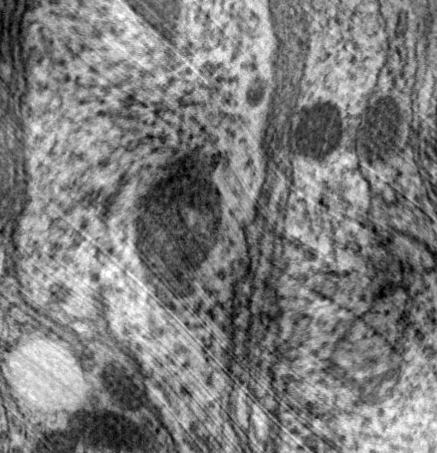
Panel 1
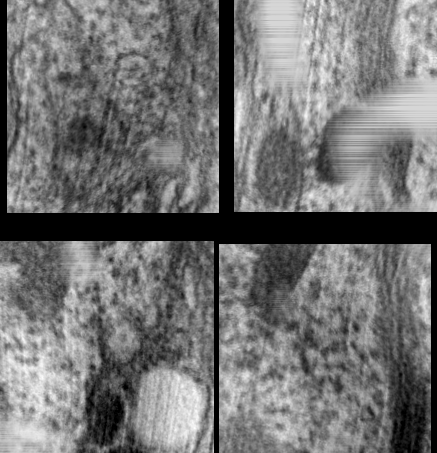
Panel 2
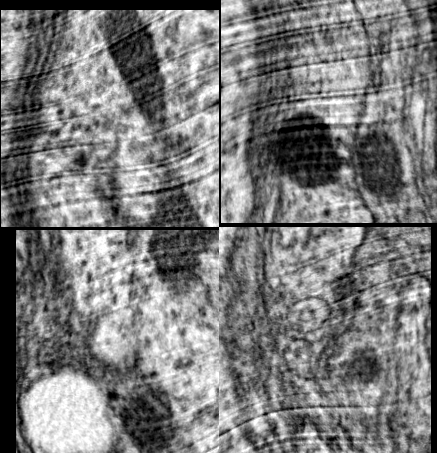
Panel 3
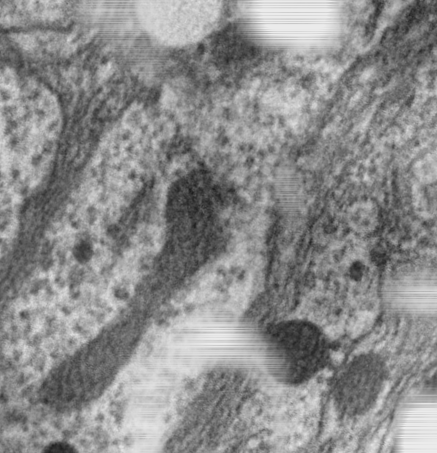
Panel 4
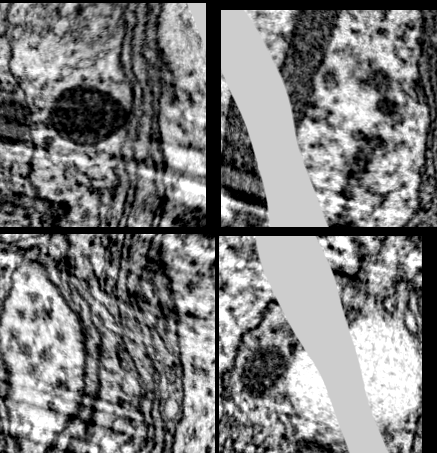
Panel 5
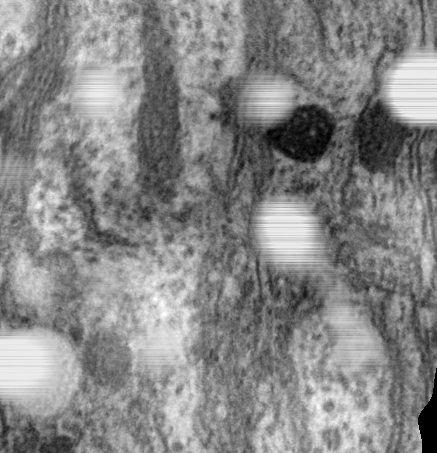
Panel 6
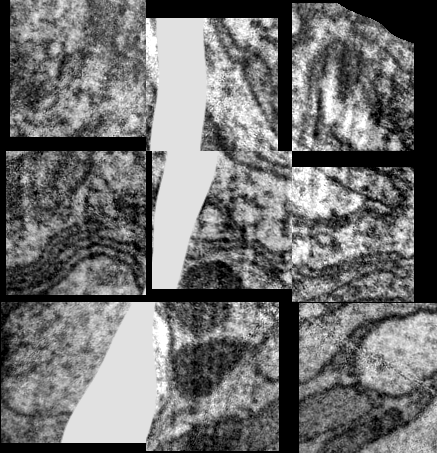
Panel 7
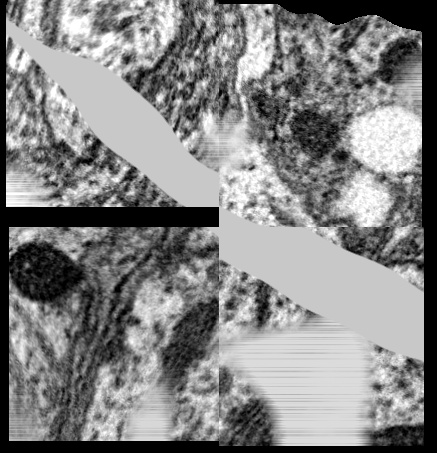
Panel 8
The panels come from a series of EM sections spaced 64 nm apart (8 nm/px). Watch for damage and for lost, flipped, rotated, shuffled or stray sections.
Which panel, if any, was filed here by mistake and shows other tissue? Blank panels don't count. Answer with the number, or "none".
7

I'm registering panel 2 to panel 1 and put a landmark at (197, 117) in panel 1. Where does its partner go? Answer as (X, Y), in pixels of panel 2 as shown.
(233, 381)

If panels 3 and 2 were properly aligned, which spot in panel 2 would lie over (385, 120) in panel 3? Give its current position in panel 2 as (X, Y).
(271, 112)

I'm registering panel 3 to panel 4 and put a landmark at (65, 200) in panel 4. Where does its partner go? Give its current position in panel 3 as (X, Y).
(38, 191)

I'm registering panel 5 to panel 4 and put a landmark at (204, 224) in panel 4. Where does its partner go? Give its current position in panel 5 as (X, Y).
(232, 191)

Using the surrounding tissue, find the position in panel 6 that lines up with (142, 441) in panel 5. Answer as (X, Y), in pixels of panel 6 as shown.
(255, 449)

